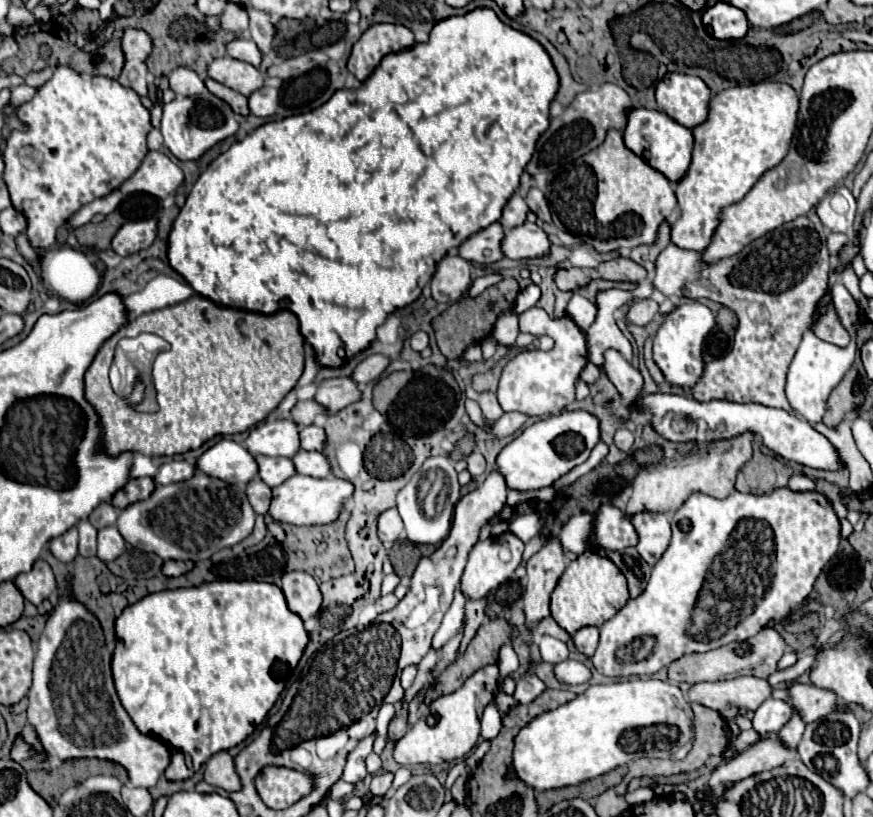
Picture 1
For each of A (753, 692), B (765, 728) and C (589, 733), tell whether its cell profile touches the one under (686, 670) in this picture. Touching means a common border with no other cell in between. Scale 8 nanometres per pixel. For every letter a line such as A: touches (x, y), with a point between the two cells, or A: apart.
A: touches (730, 678)
B: apart
C: touches (671, 682)

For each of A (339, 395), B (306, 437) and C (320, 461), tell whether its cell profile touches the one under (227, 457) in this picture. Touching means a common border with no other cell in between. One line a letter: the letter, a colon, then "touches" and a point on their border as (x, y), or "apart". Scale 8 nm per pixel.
A: apart
B: apart
C: apart

